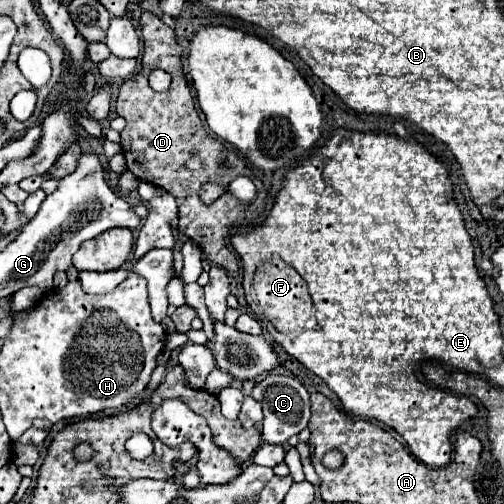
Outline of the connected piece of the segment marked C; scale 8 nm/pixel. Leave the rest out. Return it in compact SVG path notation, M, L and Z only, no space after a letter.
M269 373L261 381L255 383L251 397L255 397L263 405L263 441L283 445L289 437L297 435L301 429L307 427L309 421L309 393L297 377Z

